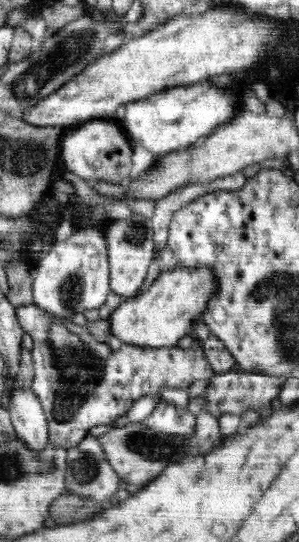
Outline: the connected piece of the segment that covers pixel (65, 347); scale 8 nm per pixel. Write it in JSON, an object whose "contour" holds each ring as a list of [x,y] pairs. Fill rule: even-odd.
{"contour":[[[32,304],[16,307],[16,317],[24,332],[33,339],[31,350],[34,366],[34,378],[31,384],[32,391],[37,395],[48,422],[49,440],[56,447],[76,447],[87,435],[92,427],[112,427],[112,421],[128,413],[132,403],[142,395],[160,396],[164,389],[187,389],[192,383],[201,379],[208,379],[216,373],[212,369],[202,340],[192,342],[186,349],[180,347],[146,348],[124,343],[124,353],[112,351],[106,342],[99,342],[85,326],[78,326],[72,319],[52,316],[42,308]]]}

